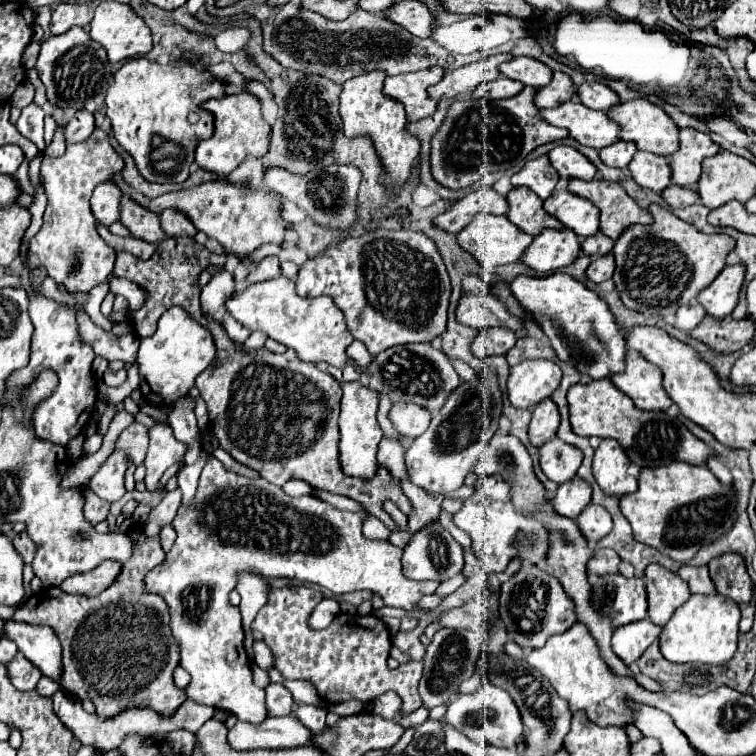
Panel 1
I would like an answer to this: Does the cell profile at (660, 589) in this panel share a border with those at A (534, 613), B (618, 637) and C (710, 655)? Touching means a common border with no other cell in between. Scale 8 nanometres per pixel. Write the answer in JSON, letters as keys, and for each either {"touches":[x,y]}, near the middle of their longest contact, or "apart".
{"A":"apart","B":{"touches":[653,622]},"C":{"touches":[676,609]}}

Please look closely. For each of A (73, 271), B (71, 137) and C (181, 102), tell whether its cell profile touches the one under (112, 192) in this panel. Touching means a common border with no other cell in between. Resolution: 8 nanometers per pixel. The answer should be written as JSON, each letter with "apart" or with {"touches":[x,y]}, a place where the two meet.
{"A":{"touches":[91,196]},"B":"apart","C":"apart"}

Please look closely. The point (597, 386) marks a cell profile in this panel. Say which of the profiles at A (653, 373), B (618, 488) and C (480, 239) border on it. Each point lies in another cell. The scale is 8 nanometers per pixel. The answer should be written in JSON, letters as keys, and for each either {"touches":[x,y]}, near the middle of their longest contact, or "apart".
{"A":{"touches":[632,401]},"B":{"touches":[619,445]},"C":"apart"}

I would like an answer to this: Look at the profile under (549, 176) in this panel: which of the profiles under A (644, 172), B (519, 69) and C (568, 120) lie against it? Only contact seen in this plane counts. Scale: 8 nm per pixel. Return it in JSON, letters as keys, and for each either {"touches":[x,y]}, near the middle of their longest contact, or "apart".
{"A":"apart","B":"apart","C":"apart"}

